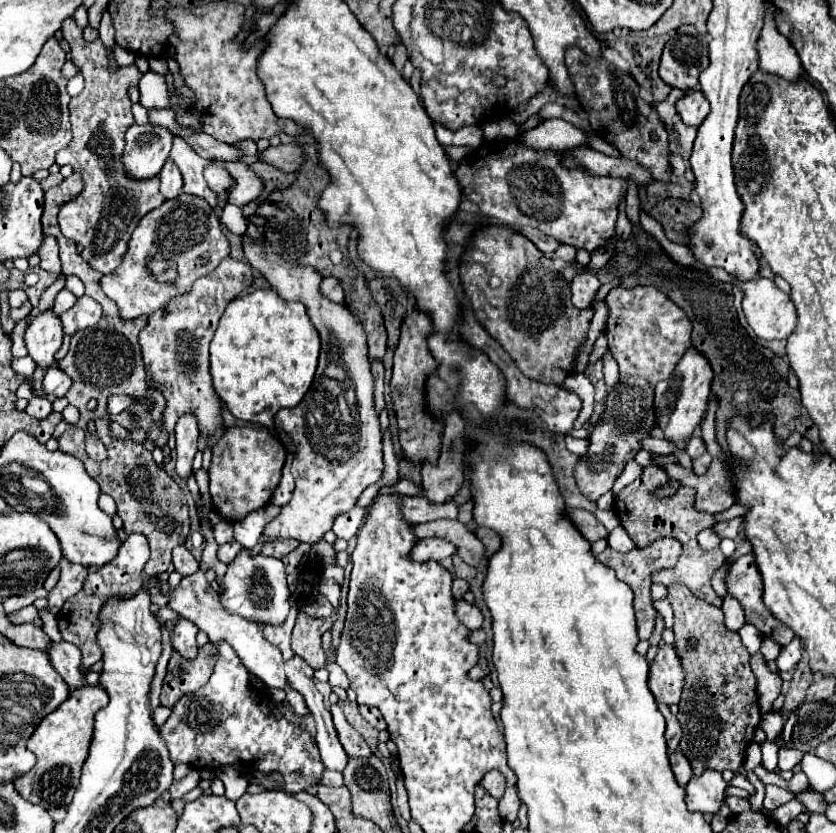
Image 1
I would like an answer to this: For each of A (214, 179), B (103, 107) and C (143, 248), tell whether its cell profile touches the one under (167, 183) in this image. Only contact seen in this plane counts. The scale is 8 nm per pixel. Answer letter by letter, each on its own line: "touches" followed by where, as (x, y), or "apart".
A: apart
B: touches (160, 190)
C: touches (174, 197)

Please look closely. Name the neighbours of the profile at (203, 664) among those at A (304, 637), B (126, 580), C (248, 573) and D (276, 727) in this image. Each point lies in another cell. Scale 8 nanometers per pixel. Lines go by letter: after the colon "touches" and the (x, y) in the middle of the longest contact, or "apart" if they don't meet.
A: apart
B: apart
C: apart
D: touches (206, 681)

